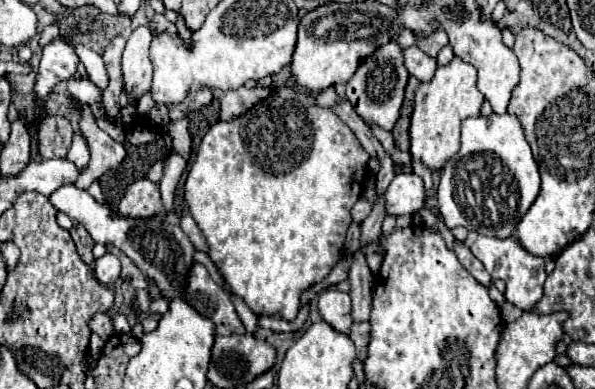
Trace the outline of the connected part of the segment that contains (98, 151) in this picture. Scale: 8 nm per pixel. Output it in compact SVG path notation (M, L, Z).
M81 104L81 130L87 138L89 150L91 150L91 162L87 170L81 170L75 186L81 190L87 190L93 180L97 180L107 170L119 166L125 158L123 144L115 142L107 132L99 130L95 124L95 118L91 114L91 108L87 104Z

